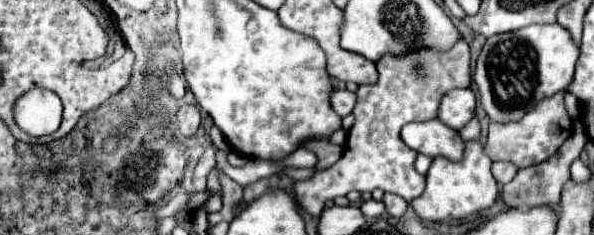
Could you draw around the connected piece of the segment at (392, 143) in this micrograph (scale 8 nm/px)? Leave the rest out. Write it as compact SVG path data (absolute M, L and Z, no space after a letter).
M461 39L449 53L413 51L405 57L383 57L377 63L379 81L357 89L357 105L353 109L355 123L349 129L343 157L329 169L317 171L307 181L295 183L295 199L309 215L321 215L325 201L349 191L373 191L375 187L395 193L411 203L425 189L425 177L415 171L417 153L401 141L401 127L413 121L429 121L437 117L441 97L457 87L471 85L471 53Z

